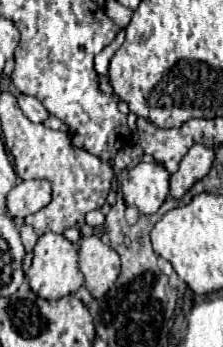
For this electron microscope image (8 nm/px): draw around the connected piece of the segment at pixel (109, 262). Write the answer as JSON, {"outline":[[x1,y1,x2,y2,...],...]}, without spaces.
{"outline":[[87,236,79,242,79,268,85,276,85,288,99,300,113,288,119,276,119,256,101,238]]}

